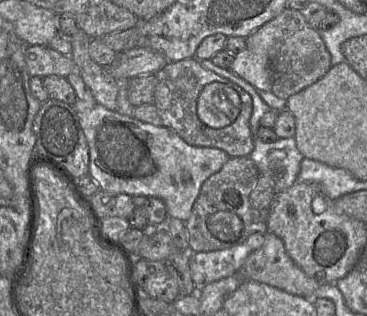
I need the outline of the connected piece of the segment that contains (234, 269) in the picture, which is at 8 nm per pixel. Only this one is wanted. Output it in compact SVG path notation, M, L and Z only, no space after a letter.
M253 233L236 246L208 252L190 252L190 271L196 290L240 272L248 255L260 248L265 234Z

